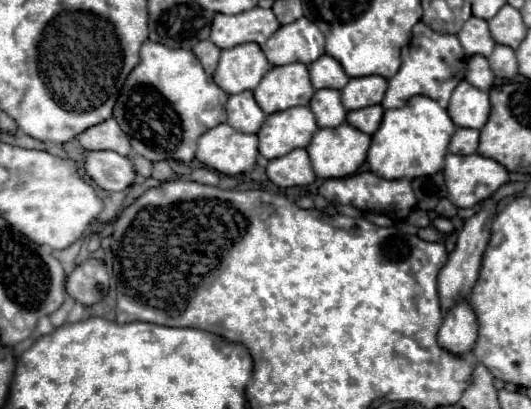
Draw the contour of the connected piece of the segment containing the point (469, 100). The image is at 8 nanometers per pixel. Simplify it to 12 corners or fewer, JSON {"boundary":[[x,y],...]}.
{"boundary":[[462,81],[450,97],[456,127],[482,129],[488,93]]}

